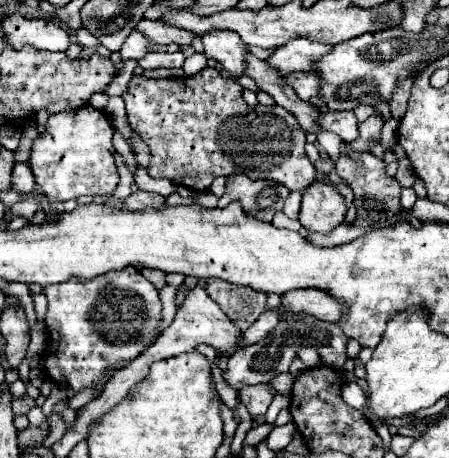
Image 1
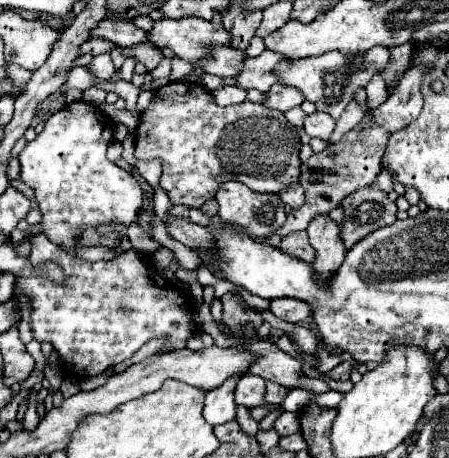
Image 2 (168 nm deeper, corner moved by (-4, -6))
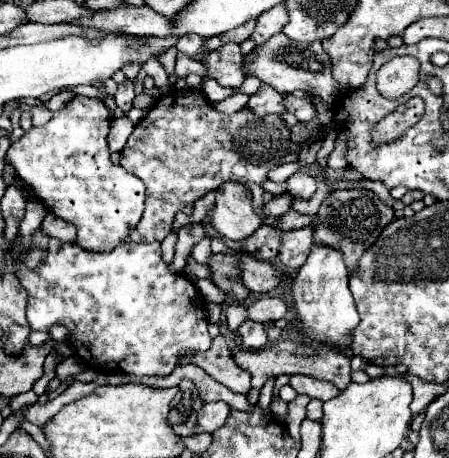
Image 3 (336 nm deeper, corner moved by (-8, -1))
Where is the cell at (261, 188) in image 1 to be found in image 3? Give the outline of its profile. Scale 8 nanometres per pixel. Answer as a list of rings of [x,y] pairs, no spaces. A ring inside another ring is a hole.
[[[224,182],[216,190],[212,226],[230,240],[250,238],[266,220],[266,214],[252,208],[252,192],[238,182]]]

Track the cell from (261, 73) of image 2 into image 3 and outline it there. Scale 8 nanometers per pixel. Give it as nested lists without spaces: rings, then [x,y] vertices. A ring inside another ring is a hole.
[[[228,44],[222,46],[220,50],[212,52],[212,58],[204,64],[208,68],[208,76],[216,78],[222,86],[232,86],[238,88],[244,82],[244,54],[240,52],[238,44]]]

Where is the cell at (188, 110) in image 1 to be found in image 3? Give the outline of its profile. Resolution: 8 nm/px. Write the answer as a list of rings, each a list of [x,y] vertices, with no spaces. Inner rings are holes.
[[[184,90],[182,92],[168,92],[160,96],[148,114],[136,124],[134,132],[130,134],[120,164],[136,174],[146,184],[146,208],[142,214],[142,220],[138,222],[136,230],[132,232],[130,240],[136,242],[162,242],[172,232],[172,220],[174,214],[184,204],[194,204],[198,198],[202,198],[206,192],[216,190],[222,182],[234,180],[240,184],[262,184],[268,180],[268,172],[282,164],[284,156],[290,150],[290,134],[292,130],[284,124],[280,114],[268,114],[258,116],[252,114],[246,106],[238,110],[236,114],[222,114],[214,108],[214,104],[204,96],[200,90]]]

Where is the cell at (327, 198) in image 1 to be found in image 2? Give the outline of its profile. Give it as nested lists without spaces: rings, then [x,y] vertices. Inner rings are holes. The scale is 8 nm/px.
[[[318,215],[306,229],[310,237],[310,245],[316,251],[316,259],[312,261],[312,273],[316,283],[322,287],[330,283],[332,273],[344,263],[346,247],[340,239],[340,225],[330,221],[326,215]]]

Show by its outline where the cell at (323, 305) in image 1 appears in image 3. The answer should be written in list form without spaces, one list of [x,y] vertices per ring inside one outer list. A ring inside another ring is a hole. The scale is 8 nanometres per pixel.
[[[260,298],[252,306],[248,306],[248,320],[256,322],[268,322],[268,320],[280,320],[288,312],[288,302],[282,298]]]

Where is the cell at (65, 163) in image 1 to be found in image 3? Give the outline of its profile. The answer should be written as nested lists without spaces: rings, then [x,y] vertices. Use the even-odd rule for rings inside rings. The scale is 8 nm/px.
[[[74,96],[62,110],[54,112],[48,124],[40,128],[32,128],[18,142],[8,148],[6,162],[12,164],[18,176],[34,190],[34,194],[44,202],[44,206],[64,222],[76,226],[76,244],[90,252],[110,252],[116,246],[124,244],[126,238],[136,228],[144,210],[144,182],[124,170],[120,164],[110,160],[108,148],[108,132],[110,132],[110,112],[106,110],[100,98]]]

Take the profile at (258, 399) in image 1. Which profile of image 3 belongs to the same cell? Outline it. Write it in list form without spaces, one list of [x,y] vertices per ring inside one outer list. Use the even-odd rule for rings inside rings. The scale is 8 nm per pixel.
[[[222,334],[212,340],[210,350],[185,356],[181,359],[181,363],[200,366],[214,380],[218,380],[220,384],[228,386],[238,394],[248,394],[252,390],[252,376],[232,362],[230,348]]]

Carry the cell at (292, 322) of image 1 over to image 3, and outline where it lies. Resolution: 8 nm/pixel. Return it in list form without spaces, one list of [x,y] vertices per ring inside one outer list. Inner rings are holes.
[[[222,400],[218,402],[208,402],[202,406],[202,410],[198,412],[198,432],[214,432],[216,428],[224,426],[226,418],[230,414],[230,406]]]

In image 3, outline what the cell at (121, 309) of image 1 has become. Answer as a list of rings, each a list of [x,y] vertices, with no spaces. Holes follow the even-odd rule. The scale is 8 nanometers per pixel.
[[[50,238],[48,242],[48,250],[44,260],[38,262],[36,268],[28,268],[24,262],[16,262],[14,264],[16,270],[16,278],[20,280],[20,286],[28,292],[28,322],[32,330],[44,330],[50,332],[52,326],[60,324],[68,330],[68,344],[72,346],[72,350],[76,352],[78,358],[82,358],[86,364],[94,366],[94,368],[106,368],[106,370],[116,370],[116,372],[130,372],[136,376],[152,376],[152,374],[160,374],[166,376],[174,370],[174,366],[178,364],[178,360],[182,358],[182,354],[186,352],[204,352],[210,348],[210,334],[208,334],[208,320],[206,320],[206,310],[204,310],[204,300],[198,292],[198,288],[182,274],[174,274],[170,272],[170,268],[162,262],[160,258],[160,242],[124,242],[124,246],[118,246],[116,250],[108,252],[108,254],[88,254],[88,250],[80,250],[80,246],[76,246],[74,242],[62,242],[58,238]]]

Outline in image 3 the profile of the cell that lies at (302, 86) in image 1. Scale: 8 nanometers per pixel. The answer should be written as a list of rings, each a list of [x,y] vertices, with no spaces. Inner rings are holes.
[[[262,84],[262,88],[250,96],[250,102],[248,102],[250,110],[254,110],[256,114],[260,116],[266,116],[266,114],[284,114],[288,112],[286,110],[286,94],[280,94],[276,92],[272,86],[268,84]]]

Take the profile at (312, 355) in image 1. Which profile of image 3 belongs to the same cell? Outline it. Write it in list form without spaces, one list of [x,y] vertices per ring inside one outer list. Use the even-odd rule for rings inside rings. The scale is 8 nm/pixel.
[[[204,237],[200,242],[193,246],[191,255],[198,263],[207,265],[207,260],[211,255],[210,244],[210,238]]]

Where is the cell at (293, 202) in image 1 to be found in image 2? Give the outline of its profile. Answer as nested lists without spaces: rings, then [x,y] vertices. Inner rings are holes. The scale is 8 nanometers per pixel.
[[[300,183],[296,187],[286,187],[284,191],[278,191],[276,193],[284,205],[288,205],[290,209],[300,209],[304,205],[304,189],[300,187]]]

